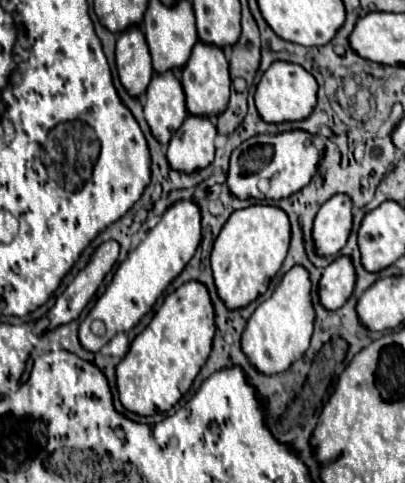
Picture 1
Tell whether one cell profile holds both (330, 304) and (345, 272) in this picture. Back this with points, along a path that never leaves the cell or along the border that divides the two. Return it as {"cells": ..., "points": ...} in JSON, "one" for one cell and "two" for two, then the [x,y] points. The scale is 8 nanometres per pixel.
{"cells":"one","points":[[345,291]]}

